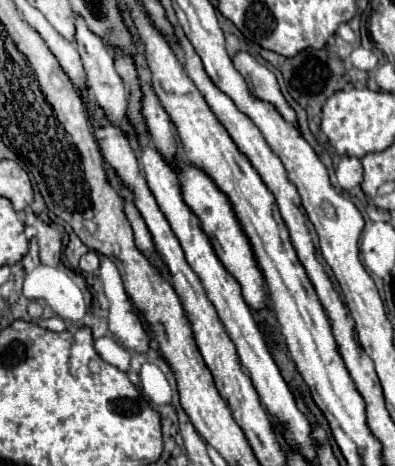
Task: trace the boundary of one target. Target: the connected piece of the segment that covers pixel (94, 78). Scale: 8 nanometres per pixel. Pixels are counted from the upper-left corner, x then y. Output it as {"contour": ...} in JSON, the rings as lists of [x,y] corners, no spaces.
{"contour":[[[76,16],[76,46],[78,46],[78,52],[80,52],[80,58],[82,58],[82,64],[84,64],[84,72],[86,72],[86,82],[88,82],[88,88],[92,92],[92,98],[108,112],[110,120],[120,126],[132,140],[132,144],[136,144],[136,138],[134,138],[134,132],[132,130],[126,130],[128,126],[124,124],[124,116],[126,116],[126,108],[128,108],[128,90],[122,82],[122,78],[116,74],[114,70],[114,58],[112,58],[112,52],[108,50],[106,42],[94,34],[86,20],[82,16]]]}

